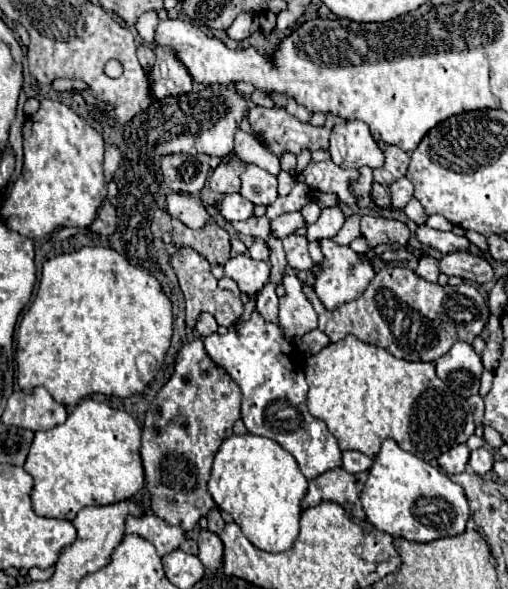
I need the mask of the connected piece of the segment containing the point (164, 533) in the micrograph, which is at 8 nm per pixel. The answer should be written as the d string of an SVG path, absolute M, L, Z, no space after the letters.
M143 514L139 518L129 516L125 524L125 534L137 534L149 540L157 548L159 556L177 550L185 538L185 532L179 526L169 526L155 514Z

